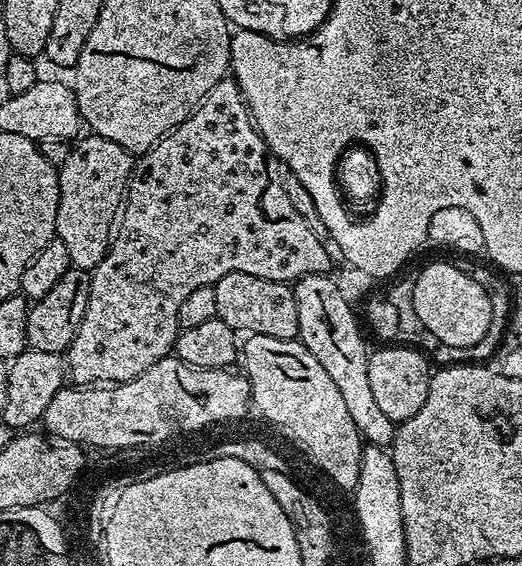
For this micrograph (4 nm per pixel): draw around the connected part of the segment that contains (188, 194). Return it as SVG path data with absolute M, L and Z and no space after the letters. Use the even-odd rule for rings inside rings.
M232 78L223 79L215 86L211 86L209 93L202 98L197 108L178 128L170 130L159 143L136 157L133 174L129 177L128 188L125 189L125 199L119 209L119 219L116 221L107 254L101 259L99 266L91 269L89 297L87 298L87 310L83 314L83 322L79 322L79 330L67 349L67 376L74 385L112 386L121 384L124 380L130 380L143 374L143 370L155 366L155 362L170 355L179 331L177 323L179 306L191 295L191 290L212 286L219 278L232 272L255 274L259 278L268 280L296 282L303 276L319 276L330 271L329 252L325 249L324 242L309 229L309 224L301 217L300 210L293 205L293 200L289 197L284 182L281 181L280 171L282 172L282 169L279 167L278 161L271 155L265 140L258 132L256 124L253 123L240 86Z

